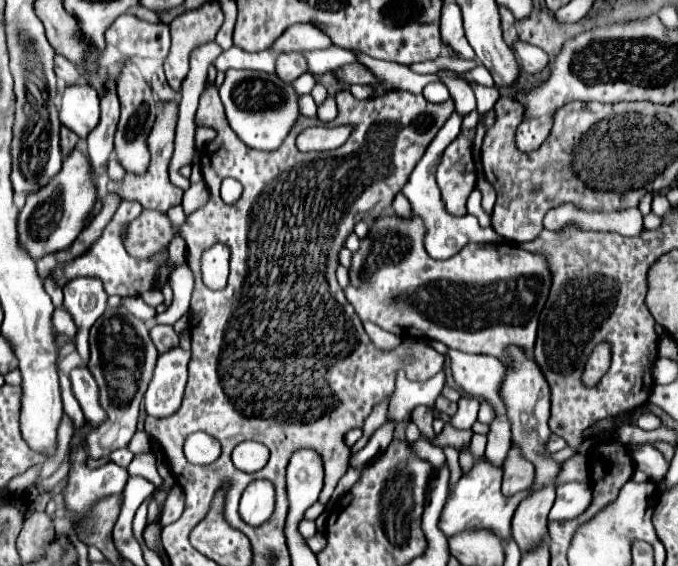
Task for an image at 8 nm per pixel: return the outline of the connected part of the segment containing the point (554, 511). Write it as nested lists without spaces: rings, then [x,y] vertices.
[[[566,482],[556,488],[556,499],[548,514],[548,520],[572,520],[578,518],[592,500],[592,486],[588,482]]]

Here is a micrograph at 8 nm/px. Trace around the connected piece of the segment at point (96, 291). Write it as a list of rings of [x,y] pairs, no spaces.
[[[74,278],[64,286],[64,308],[80,328],[74,342],[84,362],[88,362],[88,330],[104,314],[106,300],[108,296],[98,278]]]

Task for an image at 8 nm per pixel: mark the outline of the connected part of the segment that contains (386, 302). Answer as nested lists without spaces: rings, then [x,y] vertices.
[[[388,208],[388,212],[382,212],[382,216],[372,222],[366,238],[360,240],[360,248],[352,254],[348,270],[350,282],[344,288],[346,300],[354,306],[360,320],[370,320],[402,338],[430,338],[452,350],[490,354],[506,366],[512,366],[508,356],[510,346],[518,346],[528,354],[534,348],[538,318],[550,294],[552,272],[548,258],[519,247],[484,243],[466,245],[452,260],[434,260],[424,250],[424,236],[424,220],[414,212],[410,218],[400,218]]]

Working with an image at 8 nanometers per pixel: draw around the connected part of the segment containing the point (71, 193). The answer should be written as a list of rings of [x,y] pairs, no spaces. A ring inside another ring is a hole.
[[[76,148],[62,164],[58,176],[54,176],[42,190],[28,194],[24,208],[18,214],[18,242],[30,254],[32,260],[40,260],[48,254],[70,248],[76,236],[82,232],[84,220],[96,202],[96,186],[92,184],[90,164],[86,156]]]

